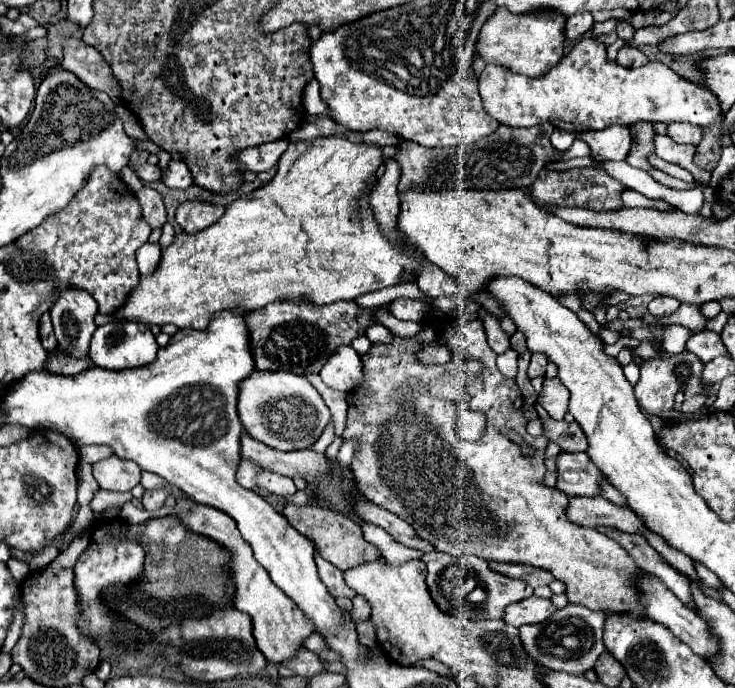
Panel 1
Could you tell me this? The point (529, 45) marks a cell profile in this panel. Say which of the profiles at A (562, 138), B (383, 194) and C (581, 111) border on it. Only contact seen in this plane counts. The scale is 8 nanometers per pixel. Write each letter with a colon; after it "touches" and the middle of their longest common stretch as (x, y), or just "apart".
A: apart
B: apart
C: touches (523, 74)

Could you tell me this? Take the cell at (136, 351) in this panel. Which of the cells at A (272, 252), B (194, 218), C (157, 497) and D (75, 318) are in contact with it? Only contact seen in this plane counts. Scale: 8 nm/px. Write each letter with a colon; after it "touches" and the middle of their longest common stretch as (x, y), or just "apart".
A: touches (134, 321)
B: apart
C: apart
D: touches (90, 342)

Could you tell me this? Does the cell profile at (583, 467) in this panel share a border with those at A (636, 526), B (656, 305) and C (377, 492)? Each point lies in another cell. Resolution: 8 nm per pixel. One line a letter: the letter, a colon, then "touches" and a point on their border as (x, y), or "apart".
A: touches (585, 496)
B: apart
C: touches (562, 491)

